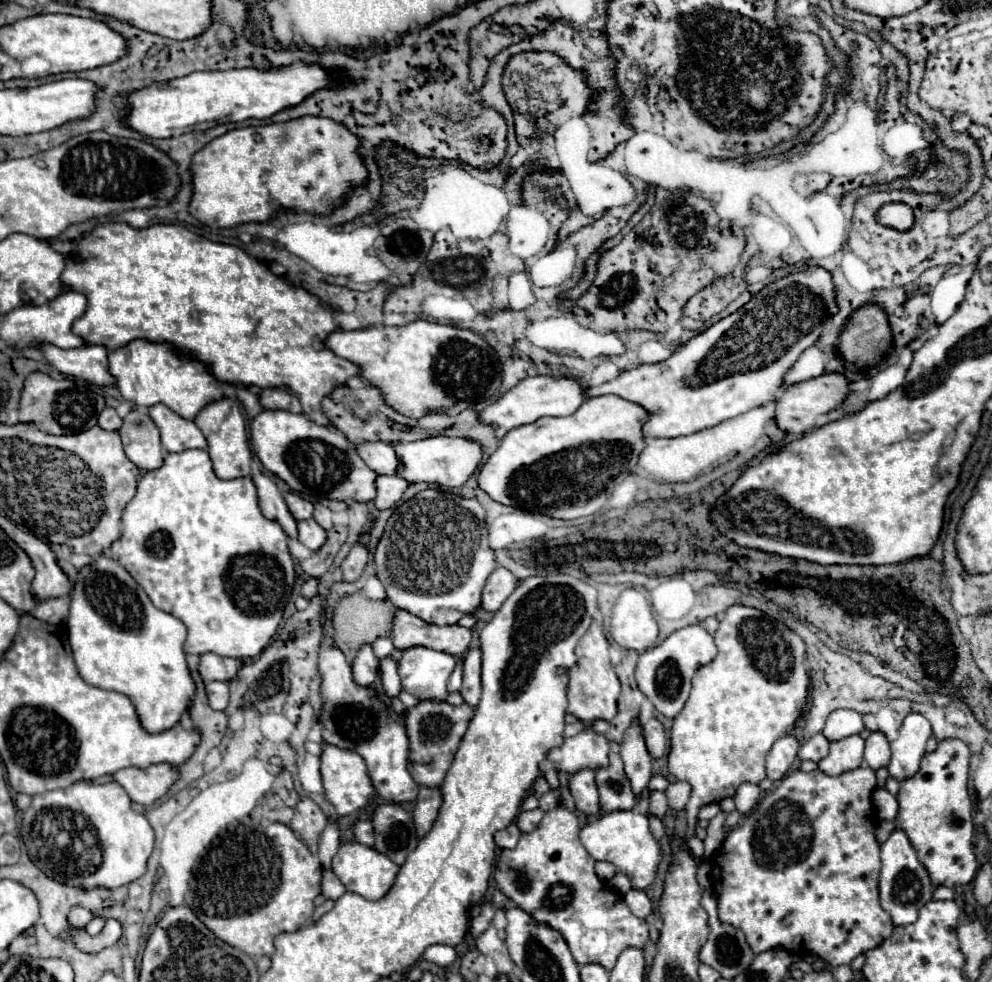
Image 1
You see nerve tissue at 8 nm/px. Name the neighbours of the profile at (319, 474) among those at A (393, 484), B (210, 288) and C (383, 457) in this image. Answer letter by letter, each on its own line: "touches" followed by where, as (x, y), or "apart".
A: touches (375, 489)
B: touches (315, 422)
C: touches (364, 460)

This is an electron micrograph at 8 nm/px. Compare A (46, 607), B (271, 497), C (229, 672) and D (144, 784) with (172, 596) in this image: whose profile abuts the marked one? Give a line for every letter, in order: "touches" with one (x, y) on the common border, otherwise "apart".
A: apart
B: touches (261, 510)
C: touches (216, 654)
D: apart

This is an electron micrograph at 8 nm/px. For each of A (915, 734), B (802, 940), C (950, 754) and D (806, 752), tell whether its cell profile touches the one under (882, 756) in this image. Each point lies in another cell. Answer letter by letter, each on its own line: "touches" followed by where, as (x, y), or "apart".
A: touches (890, 755)
B: touches (869, 766)
C: apart
D: apart

